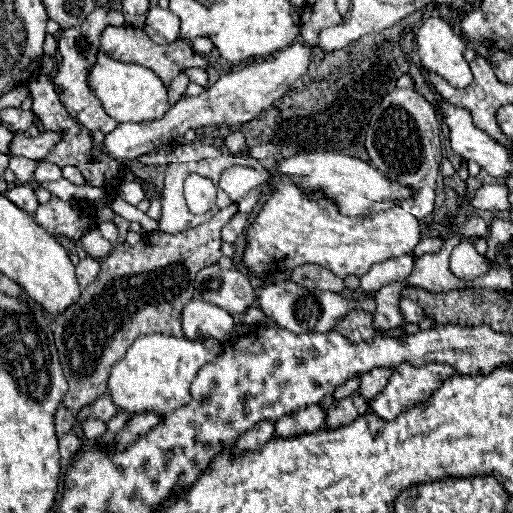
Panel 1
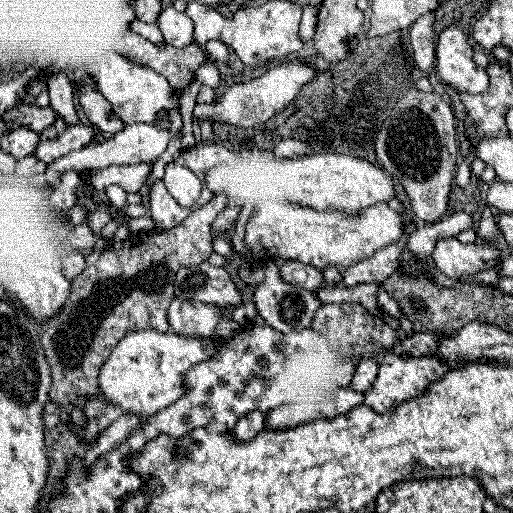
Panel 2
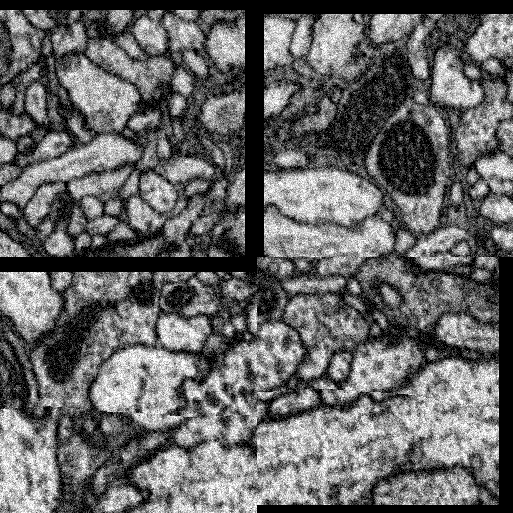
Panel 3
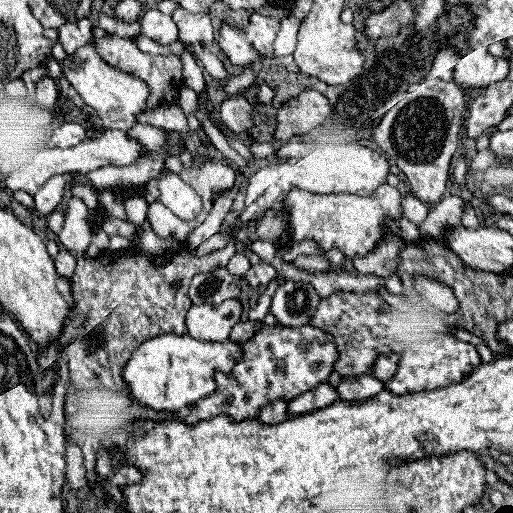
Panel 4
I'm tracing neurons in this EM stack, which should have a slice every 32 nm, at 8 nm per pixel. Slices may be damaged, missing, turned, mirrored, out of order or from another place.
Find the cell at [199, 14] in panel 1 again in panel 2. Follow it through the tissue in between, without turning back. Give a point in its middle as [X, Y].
[268, 33]

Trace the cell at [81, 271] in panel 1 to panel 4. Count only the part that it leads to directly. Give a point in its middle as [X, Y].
[66, 264]

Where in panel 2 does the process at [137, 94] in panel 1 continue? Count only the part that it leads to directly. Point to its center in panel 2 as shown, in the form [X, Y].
[137, 94]

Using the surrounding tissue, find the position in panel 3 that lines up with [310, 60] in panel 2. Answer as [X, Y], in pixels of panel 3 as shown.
[304, 73]

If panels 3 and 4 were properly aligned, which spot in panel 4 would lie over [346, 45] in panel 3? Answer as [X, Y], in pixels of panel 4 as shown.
[332, 47]

